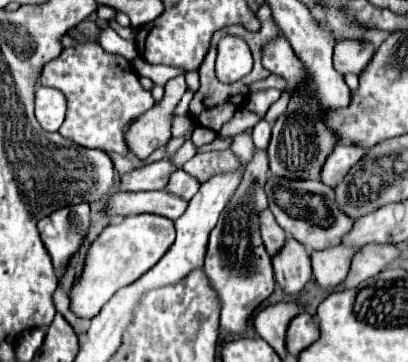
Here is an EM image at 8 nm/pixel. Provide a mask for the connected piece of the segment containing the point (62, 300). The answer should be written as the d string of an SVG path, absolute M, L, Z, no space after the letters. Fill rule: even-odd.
M60 281L53 295L53 301L57 312L61 313L63 317L73 326L78 320L78 317L71 311L69 297L61 287Z

